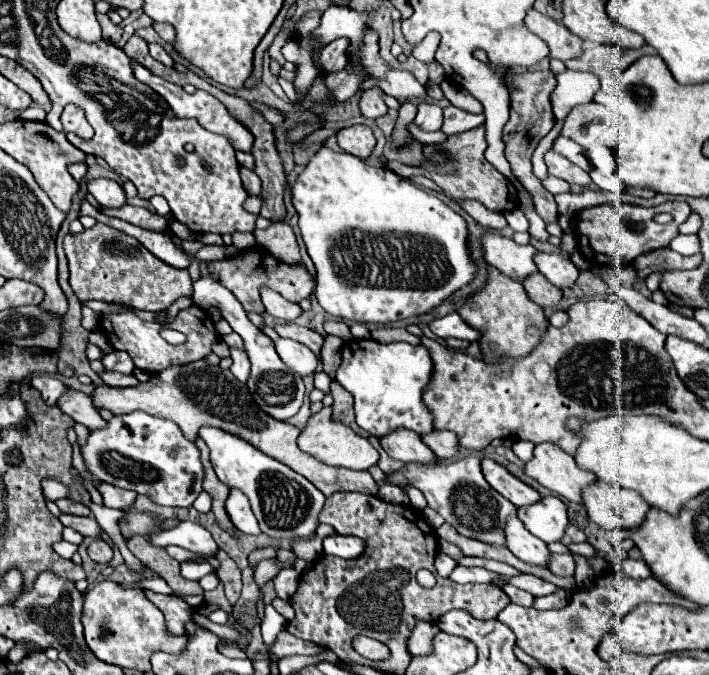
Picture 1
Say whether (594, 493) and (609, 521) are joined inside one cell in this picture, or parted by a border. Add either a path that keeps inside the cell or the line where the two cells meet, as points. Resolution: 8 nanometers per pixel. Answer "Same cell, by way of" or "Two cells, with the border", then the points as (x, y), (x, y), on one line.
Same cell, by way of (603, 504)

